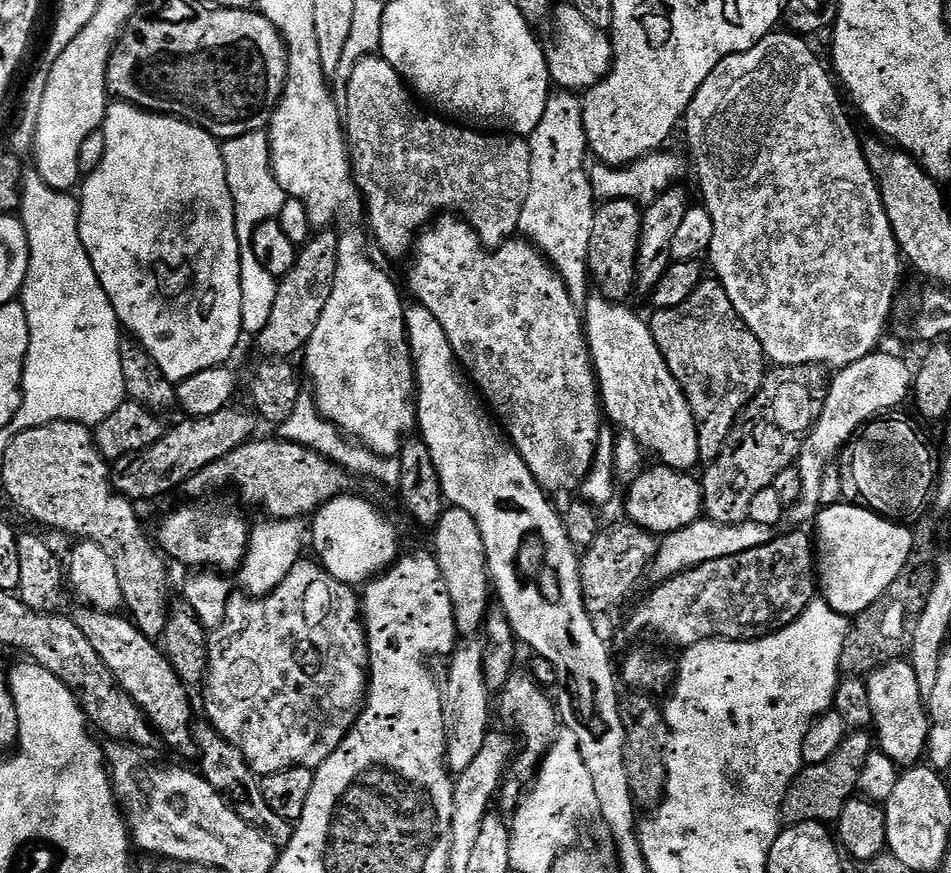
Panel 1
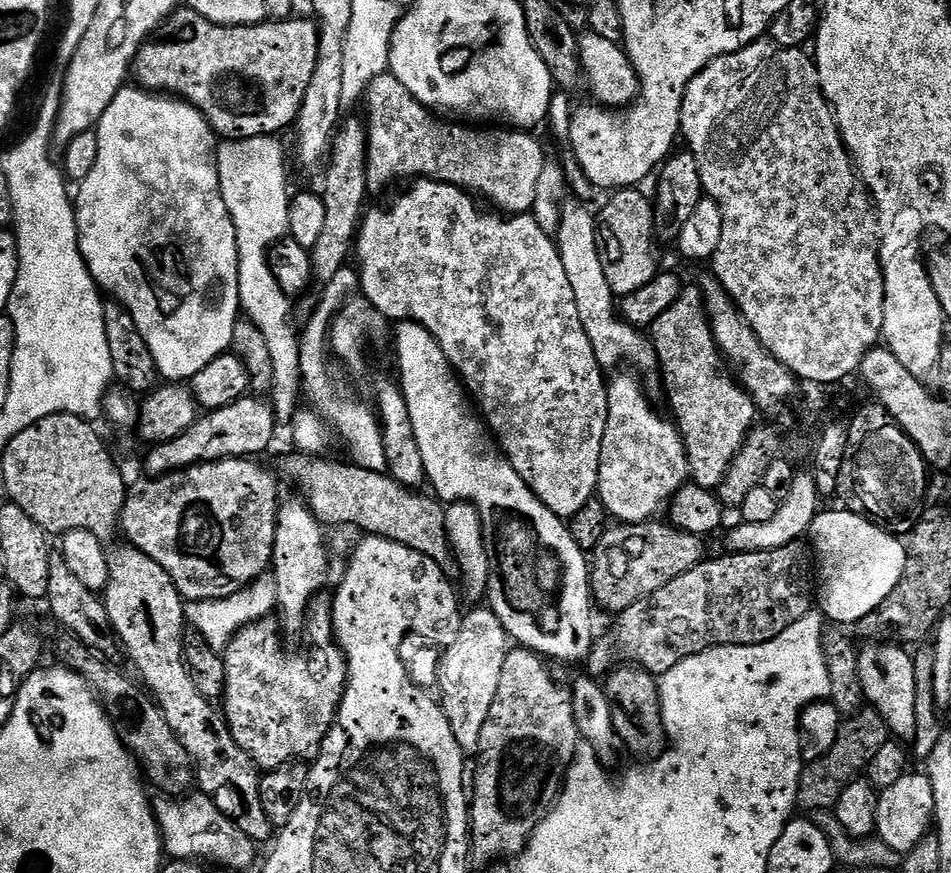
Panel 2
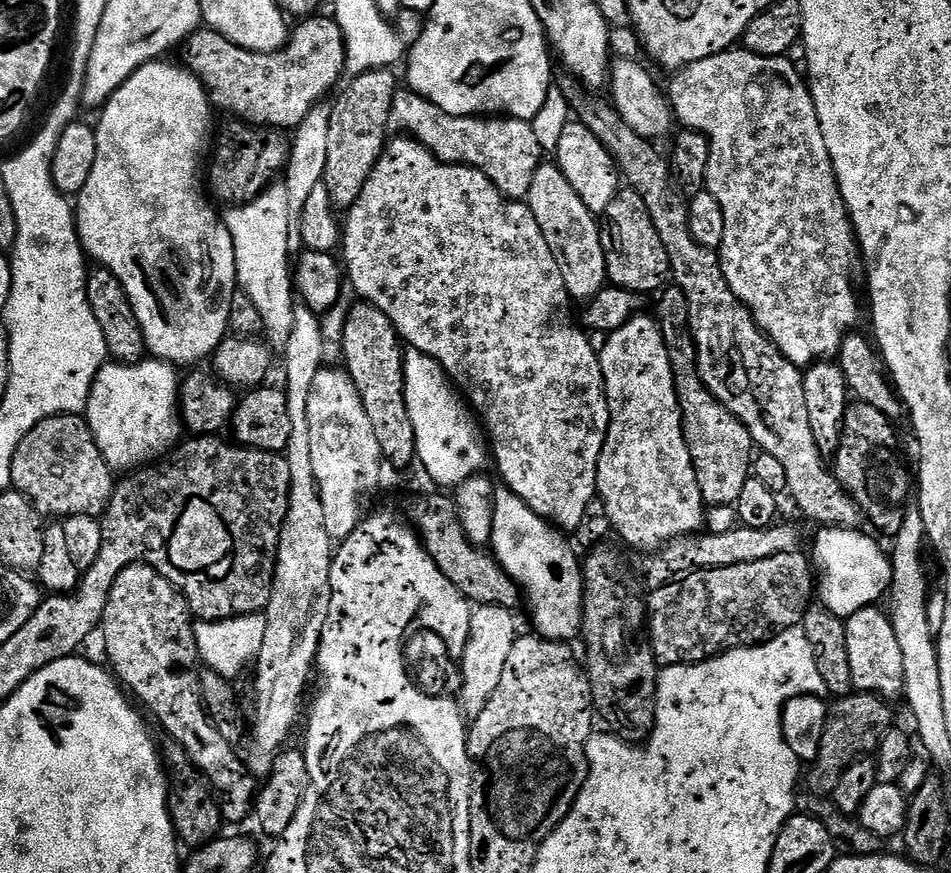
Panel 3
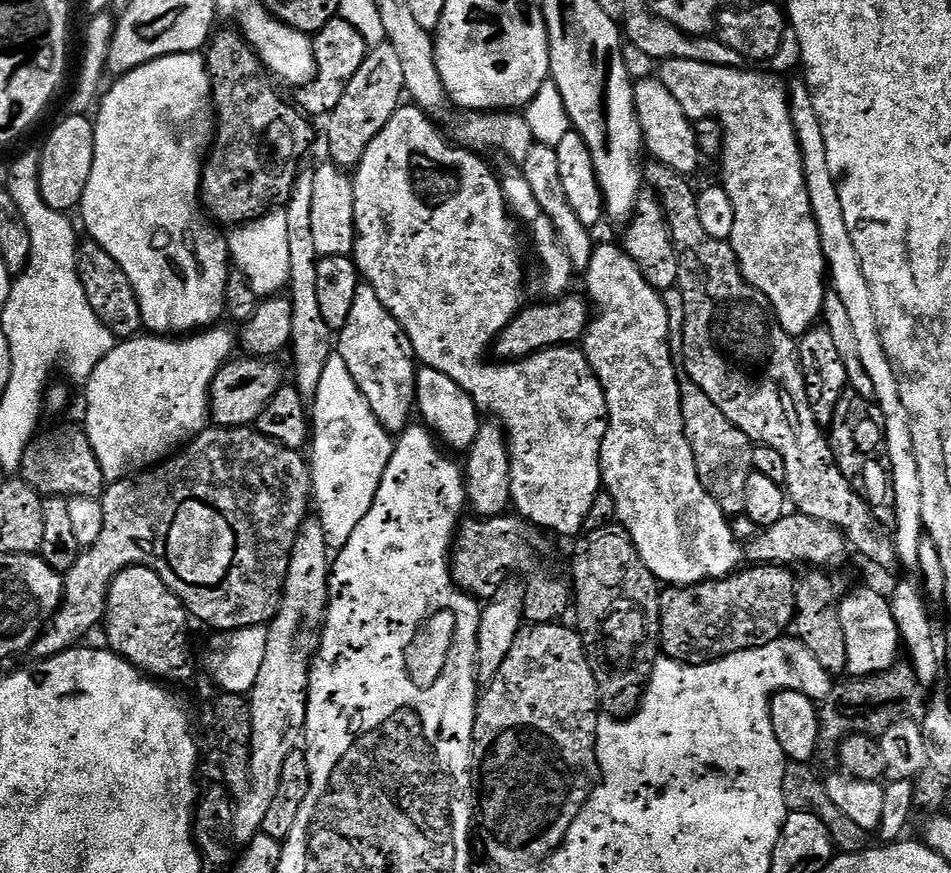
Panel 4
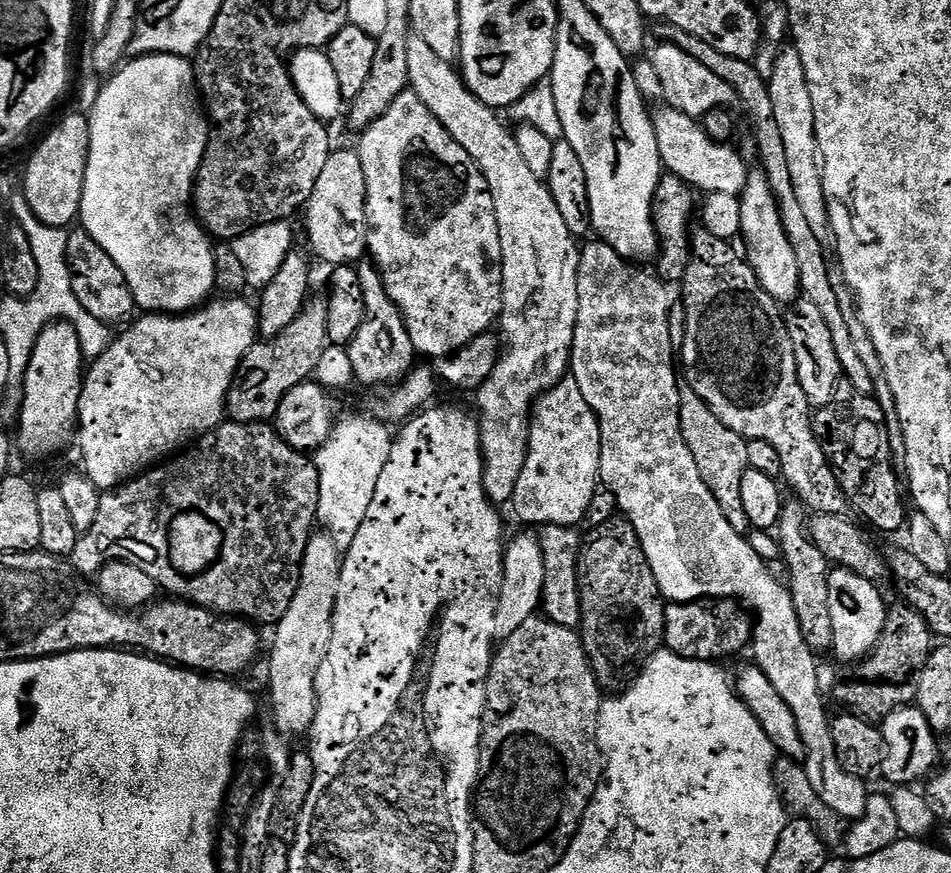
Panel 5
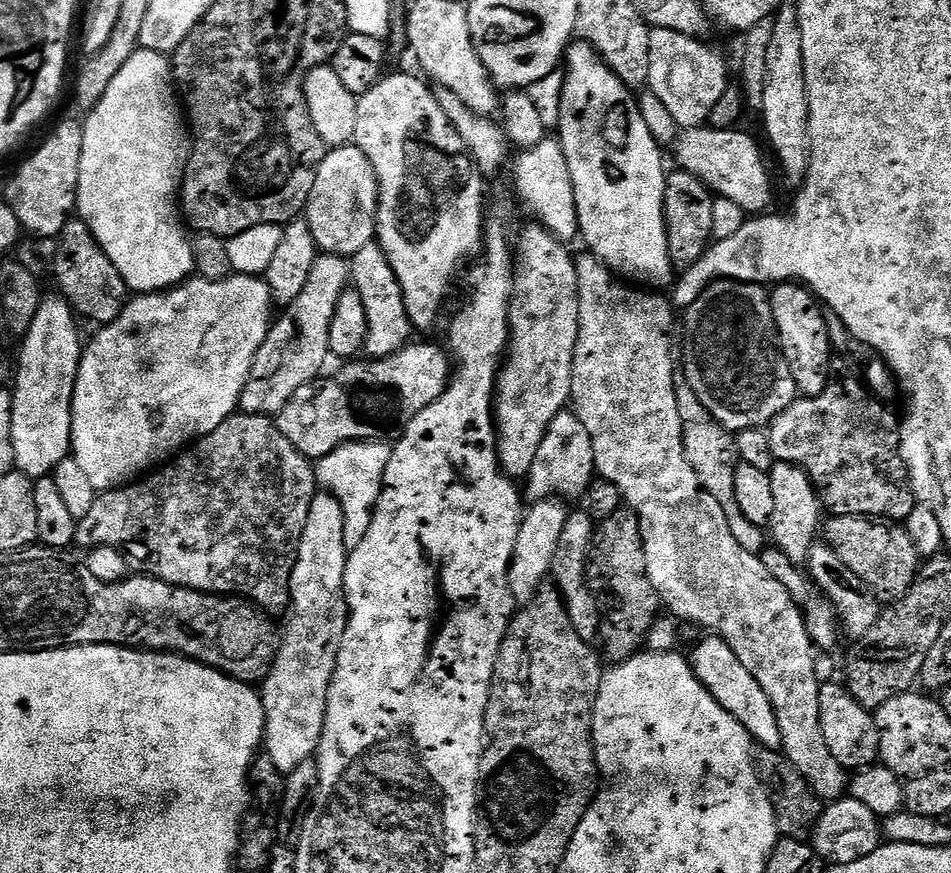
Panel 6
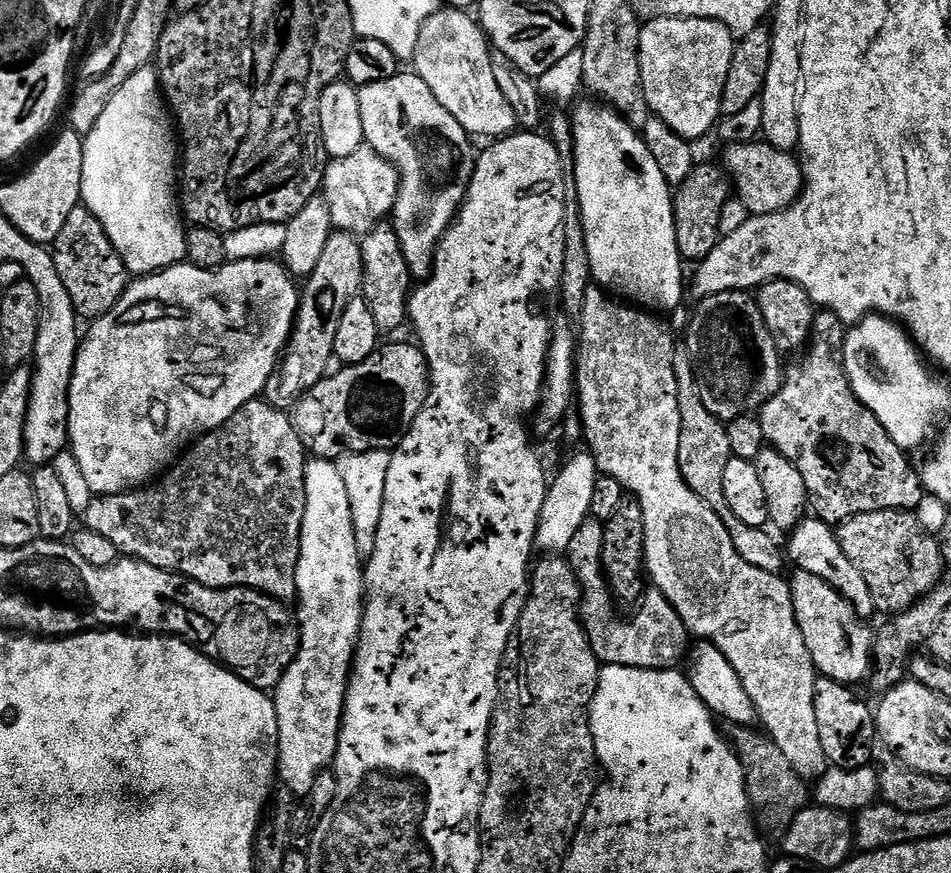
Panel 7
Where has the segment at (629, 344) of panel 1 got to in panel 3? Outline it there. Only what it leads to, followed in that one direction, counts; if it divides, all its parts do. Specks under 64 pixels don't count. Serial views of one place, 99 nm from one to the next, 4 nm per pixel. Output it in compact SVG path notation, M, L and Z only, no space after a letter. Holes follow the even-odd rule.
M542 162L534 174L534 182L530 182L530 190L526 197L529 210L538 218L538 226L542 226L542 234L546 234L546 243L554 250L554 258L558 258L558 270L562 270L562 278L566 278L566 290L573 301L587 302L597 296L609 283L606 254L604 253L604 237L601 225L596 225L597 217L578 198L578 190L566 182L566 174L562 174L559 164Z

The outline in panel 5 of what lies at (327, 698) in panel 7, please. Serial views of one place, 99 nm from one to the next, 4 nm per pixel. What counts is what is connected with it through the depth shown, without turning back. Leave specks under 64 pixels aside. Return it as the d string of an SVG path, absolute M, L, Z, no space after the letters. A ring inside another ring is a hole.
M327 534L316 535L308 537L304 560L300 564L300 585L294 594L294 602L290 602L290 610L286 610L280 623L275 625L276 637L272 640L272 657L268 660L268 696L272 699L272 716L276 719L274 728L285 738L307 737L311 733L316 713L316 675L318 666L322 666L322 658L326 658L326 650L330 650L332 619L338 598L342 553Z

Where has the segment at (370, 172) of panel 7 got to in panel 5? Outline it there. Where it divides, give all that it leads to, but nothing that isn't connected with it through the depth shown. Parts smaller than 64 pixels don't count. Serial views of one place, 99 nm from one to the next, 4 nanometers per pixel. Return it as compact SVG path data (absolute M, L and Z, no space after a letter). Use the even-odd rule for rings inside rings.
M333 151L318 182L314 182L314 194L308 199L307 212L308 240L318 259L325 260L328 266L355 265L365 259L368 251L366 174L362 174L359 151Z

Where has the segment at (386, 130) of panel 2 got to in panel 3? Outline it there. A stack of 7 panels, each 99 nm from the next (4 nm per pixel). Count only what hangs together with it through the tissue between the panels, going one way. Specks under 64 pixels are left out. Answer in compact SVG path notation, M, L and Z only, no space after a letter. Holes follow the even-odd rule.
M411 90L397 91L390 110L390 125L400 131L397 133L407 134L429 148L442 162L482 169L509 200L523 201L527 197L530 182L534 182L534 174L542 163L538 138L529 121L446 114L446 110Z

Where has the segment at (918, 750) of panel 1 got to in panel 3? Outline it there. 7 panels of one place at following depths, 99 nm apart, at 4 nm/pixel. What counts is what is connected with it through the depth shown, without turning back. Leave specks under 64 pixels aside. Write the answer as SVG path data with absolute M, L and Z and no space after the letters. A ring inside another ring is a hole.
M879 607L863 608L847 617L846 646L850 650L850 678L852 687L857 692L870 692L889 702L904 695L904 670L902 668L902 646L898 646L898 638L894 635L894 626L887 611L879 612Z

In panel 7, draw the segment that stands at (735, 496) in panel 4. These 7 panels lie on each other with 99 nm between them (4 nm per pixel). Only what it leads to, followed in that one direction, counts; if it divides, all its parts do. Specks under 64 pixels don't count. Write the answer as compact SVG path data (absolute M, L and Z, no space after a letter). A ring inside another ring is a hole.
M677 347L674 354L674 378L678 378L678 414L682 414L682 434L678 438L678 466L682 470L682 478L702 502L706 502L722 518L730 538L734 542L734 550L750 566L758 566L758 570L783 573L786 556L776 545L774 537L764 528L746 526L726 506L726 494L722 491L722 473L726 470L726 462L733 460L730 450L730 438L725 421L720 420L710 410L706 410L706 402L702 402L702 394L698 394L698 386L694 378L694 366L687 347Z

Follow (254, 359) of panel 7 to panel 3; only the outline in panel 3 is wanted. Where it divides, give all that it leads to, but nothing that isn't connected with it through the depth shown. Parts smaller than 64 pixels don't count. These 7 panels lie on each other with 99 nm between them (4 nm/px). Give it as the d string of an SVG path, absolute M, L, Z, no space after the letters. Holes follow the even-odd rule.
M145 358L138 364L108 362L98 370L86 419L98 450L102 450L102 458L117 473L128 474L163 461L181 443L178 405L182 376L176 372L177 365L155 358Z

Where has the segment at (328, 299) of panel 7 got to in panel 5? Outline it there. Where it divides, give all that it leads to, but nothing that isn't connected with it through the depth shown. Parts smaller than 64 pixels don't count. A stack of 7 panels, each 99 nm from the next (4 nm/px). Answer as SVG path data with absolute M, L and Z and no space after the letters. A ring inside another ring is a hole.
M309 299L303 312L282 334L261 339L252 345L244 355L242 371L232 381L226 401L226 416L233 424L263 424L275 421L278 406L282 406L282 398L294 390L294 386L305 383L315 373L318 358L322 358L322 350L329 347L326 334L327 299Z

